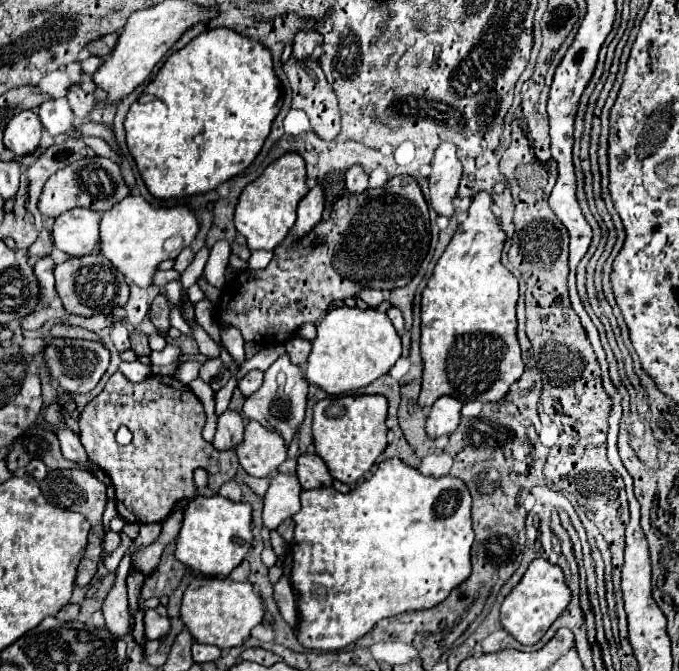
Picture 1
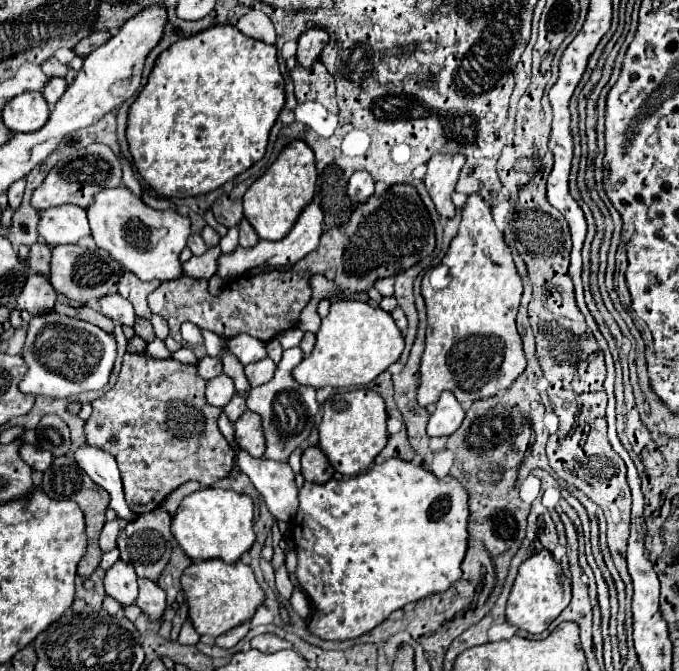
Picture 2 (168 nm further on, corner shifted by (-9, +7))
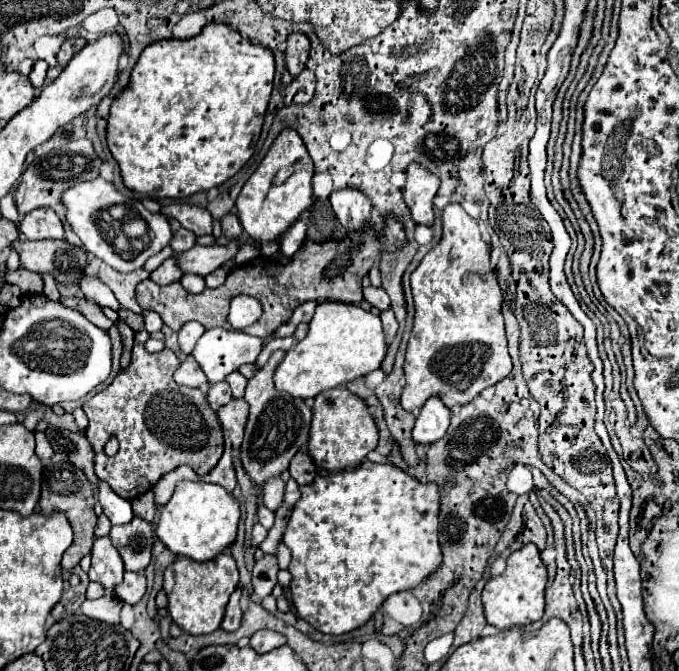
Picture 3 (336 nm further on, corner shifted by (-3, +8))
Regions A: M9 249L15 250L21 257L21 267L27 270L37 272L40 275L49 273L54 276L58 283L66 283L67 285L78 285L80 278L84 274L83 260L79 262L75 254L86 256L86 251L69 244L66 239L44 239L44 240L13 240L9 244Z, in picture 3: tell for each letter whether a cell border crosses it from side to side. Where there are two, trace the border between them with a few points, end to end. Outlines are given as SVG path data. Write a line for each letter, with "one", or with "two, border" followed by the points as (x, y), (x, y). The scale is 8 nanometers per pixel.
A: one

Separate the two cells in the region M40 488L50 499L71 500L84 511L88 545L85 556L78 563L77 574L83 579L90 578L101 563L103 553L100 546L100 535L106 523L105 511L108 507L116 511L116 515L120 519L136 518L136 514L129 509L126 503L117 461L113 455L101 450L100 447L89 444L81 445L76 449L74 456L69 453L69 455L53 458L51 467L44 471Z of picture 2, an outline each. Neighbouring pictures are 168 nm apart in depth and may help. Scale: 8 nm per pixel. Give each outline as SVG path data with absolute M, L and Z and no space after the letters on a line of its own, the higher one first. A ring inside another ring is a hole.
M85 444L75 451L75 461L94 483L109 492L109 508L116 511L120 519L131 520L136 514L129 509L124 497L121 475L117 461L100 447Z
M71 453L62 457L53 458L51 467L47 471L44 471L40 488L50 499L71 500L77 503L77 506L81 507L81 510L84 511L88 545L85 556L78 563L77 574L83 577L83 579L90 578L91 574L99 568L101 556L103 555L100 546L100 535L106 523L105 511L109 507L109 492L98 487L93 479L90 479L89 475L86 475L85 471L75 461L75 456L71 455Z

